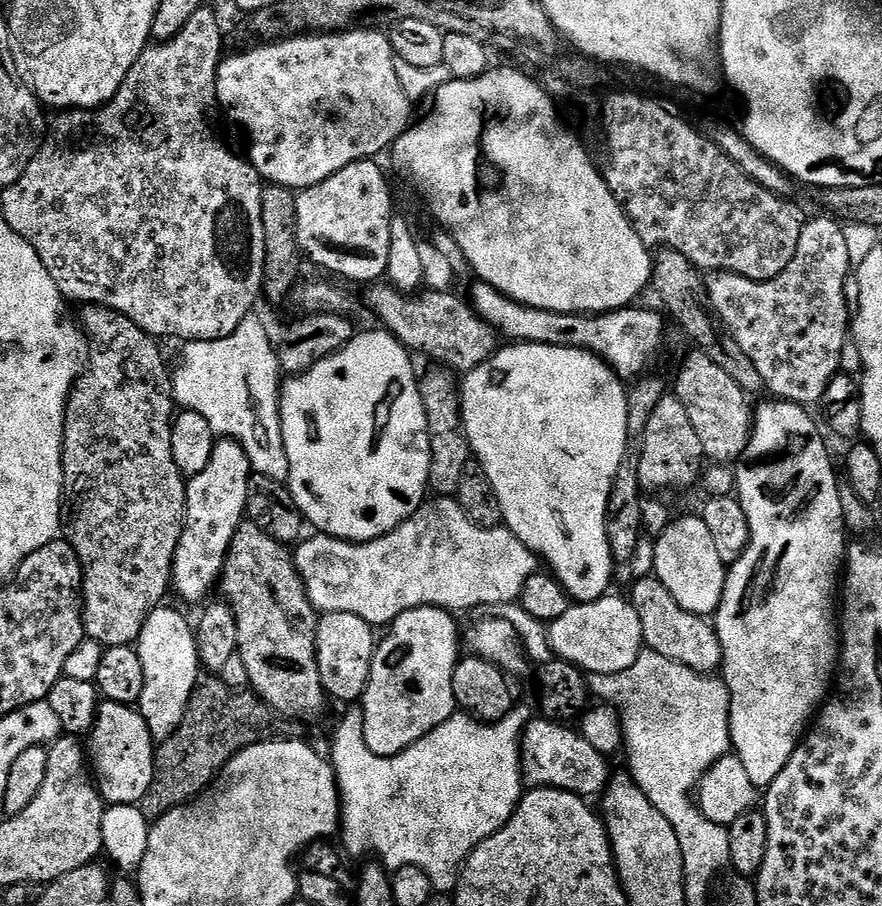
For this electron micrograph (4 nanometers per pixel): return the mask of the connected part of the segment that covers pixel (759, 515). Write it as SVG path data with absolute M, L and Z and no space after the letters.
M779 398L769 401L755 409L752 437L742 462L734 468L734 496L742 510L746 510L750 542L742 558L727 569L725 590L714 613L714 627L724 655L722 679L732 699L732 748L742 766L746 766L746 774L750 774L750 782L754 782L757 790L767 790L774 778L782 774L833 687L842 651L842 636L838 631L838 585L846 564L840 484L824 441L825 433L822 428L820 433L807 407Z

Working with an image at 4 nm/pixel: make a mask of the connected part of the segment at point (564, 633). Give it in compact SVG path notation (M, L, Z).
M609 594L600 600L591 600L589 604L573 603L562 618L558 618L554 623L547 625L549 642L555 655L562 660L569 660L583 668L585 673L591 674L618 674L622 670L630 670L634 662L645 651L646 645L642 634L642 621L638 618L638 610L634 610L631 599L615 594Z

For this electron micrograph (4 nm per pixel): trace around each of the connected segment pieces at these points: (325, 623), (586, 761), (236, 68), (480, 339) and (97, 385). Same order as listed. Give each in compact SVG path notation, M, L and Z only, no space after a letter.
M326 612L319 617L316 625L316 661L320 681L331 699L333 696L336 700L356 702L363 697L378 643L378 636L372 632L375 632L373 625L356 614Z
M532 718L520 738L520 774L529 789L557 788L585 798L599 797L610 783L609 757L602 755L575 727L564 722Z
M349 30L347 32L334 32L331 34L301 34L289 36L287 40L275 42L260 42L257 48L248 48L237 56L221 59L220 69L216 75L216 102L221 109L228 111L228 116L236 124L241 124L248 131L247 159L256 167L256 173L260 175L261 181L268 184L277 184L283 188L303 190L310 186L318 186L326 182L338 170L350 166L359 160L371 160L379 157L379 152L384 152L395 145L396 140L409 131L413 123L412 108L413 101L408 100L402 84L398 80L395 69L397 55L392 50L392 41L380 30Z
M376 282L371 285L368 292L368 308L381 320L383 327L391 332L409 352L424 356L433 356L437 365L443 366L456 374L467 374L482 366L490 357L496 355L501 347L501 337L491 328L467 299L456 296L455 291L429 292L421 291L419 294L399 292L387 282Z
M84 306L79 310L81 312L80 316L78 312L78 323L86 337L86 367L77 376L64 411L64 496L67 511L68 508L72 511L66 516L66 539L74 554L78 554L78 562L84 575L84 635L87 639L97 640L105 649L109 649L135 645L142 634L142 626L146 626L146 618L150 618L152 611L165 603L164 595L172 588L172 563L184 529L188 490L186 477L174 462L171 449L171 426L174 419L173 377L168 376L164 356L156 345L159 343L134 322L130 322L130 318L112 308Z

